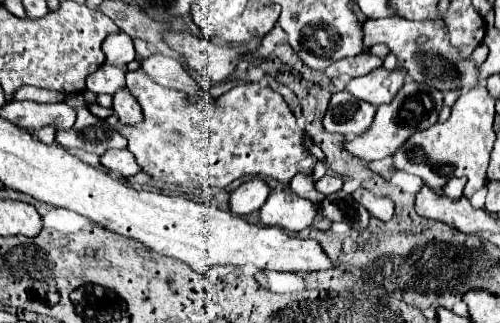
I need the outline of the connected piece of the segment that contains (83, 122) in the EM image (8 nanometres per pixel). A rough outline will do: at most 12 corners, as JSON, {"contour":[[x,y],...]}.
{"contour":[[85,105],[73,129],[57,133],[55,143],[101,155],[127,149],[127,139]]}

